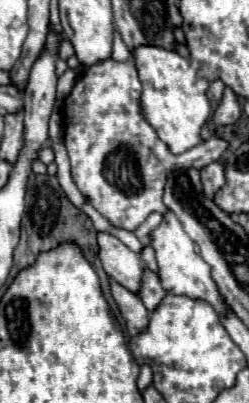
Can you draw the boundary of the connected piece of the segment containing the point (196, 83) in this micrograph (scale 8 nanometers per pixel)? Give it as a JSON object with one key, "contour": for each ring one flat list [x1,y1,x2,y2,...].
{"contour":[[141,46,133,52,133,58,143,84,143,112,149,124,157,130,159,138,171,148,173,154,183,154,185,150,197,146,201,142,201,130,211,118,211,104,207,98,209,82,197,76,189,60,165,48]]}

